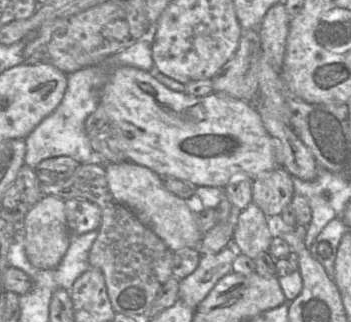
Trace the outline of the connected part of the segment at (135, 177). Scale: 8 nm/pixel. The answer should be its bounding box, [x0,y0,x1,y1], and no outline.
[105,161,203,252]

